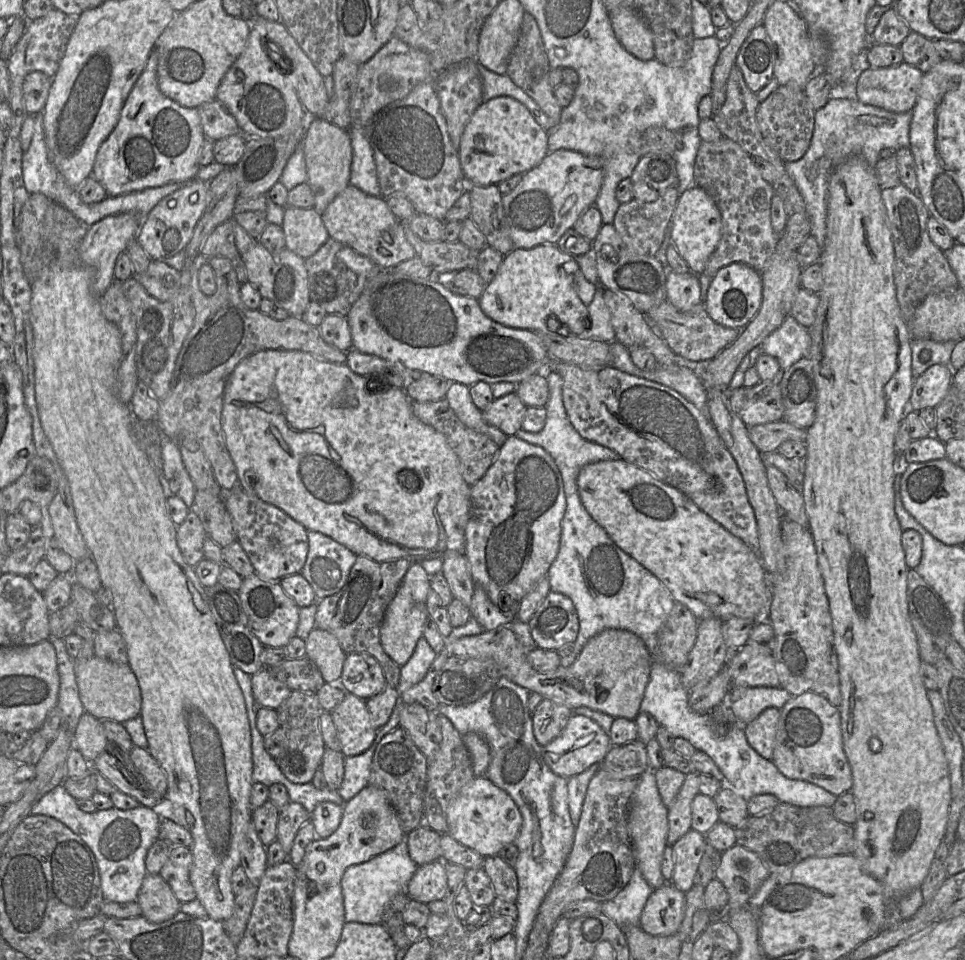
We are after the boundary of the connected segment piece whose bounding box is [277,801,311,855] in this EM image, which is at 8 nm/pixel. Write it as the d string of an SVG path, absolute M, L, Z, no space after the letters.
M289 802L279 812L277 841L288 855L291 851L298 830L310 821L311 814L299 803Z

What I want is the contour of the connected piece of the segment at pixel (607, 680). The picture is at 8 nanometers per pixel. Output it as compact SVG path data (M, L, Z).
M510 627L461 637L447 643L446 650L457 657L493 658L504 668L504 676L508 676L515 684L572 710L588 707L614 718L629 720L634 720L640 712L652 664L652 655L645 642L636 634L622 629L601 631L585 644L570 666L560 666L548 673L537 672L532 668L527 660L527 653L531 649L526 649L517 640Z

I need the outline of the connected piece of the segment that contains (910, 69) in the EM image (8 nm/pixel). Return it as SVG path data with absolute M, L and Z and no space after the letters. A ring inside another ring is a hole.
M905 62L864 70L856 82L857 99L894 113L912 111L924 73Z

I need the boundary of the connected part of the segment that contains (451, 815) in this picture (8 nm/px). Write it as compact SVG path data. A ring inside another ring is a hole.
M486 776L474 777L453 799L446 810L448 834L483 857L495 856L507 844L514 843L522 825L520 811L503 789Z

